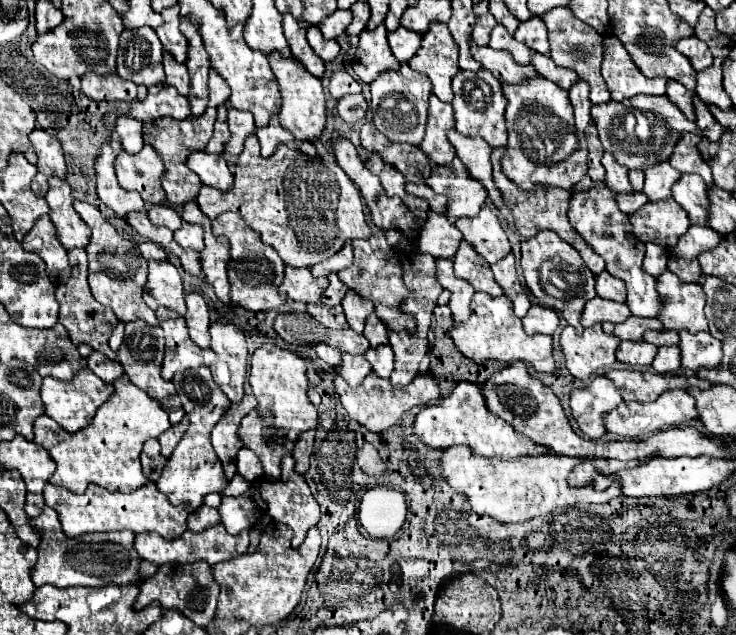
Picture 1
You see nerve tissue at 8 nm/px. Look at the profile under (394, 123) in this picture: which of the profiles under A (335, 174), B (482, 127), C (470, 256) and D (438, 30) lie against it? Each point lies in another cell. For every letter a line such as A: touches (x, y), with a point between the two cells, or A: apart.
A: apart
B: apart
C: apart
D: touches (422, 73)

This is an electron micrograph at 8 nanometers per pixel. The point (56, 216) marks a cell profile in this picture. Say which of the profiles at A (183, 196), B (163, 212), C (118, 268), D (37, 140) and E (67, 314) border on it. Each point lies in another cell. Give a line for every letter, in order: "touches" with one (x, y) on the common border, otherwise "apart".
A: apart
B: apart
C: touches (83, 221)
D: touches (48, 183)
E: touches (76, 247)

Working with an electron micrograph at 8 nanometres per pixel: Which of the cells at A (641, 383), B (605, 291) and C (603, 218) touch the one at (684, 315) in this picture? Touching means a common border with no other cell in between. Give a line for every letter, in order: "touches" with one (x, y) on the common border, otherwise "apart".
A: apart
B: apart
C: touches (657, 296)

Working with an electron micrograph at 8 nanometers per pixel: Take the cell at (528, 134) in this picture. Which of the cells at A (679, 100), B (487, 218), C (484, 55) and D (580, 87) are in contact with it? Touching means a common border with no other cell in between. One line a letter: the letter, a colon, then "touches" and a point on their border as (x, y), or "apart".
A: apart
B: apart
C: touches (519, 80)
D: touches (573, 113)

